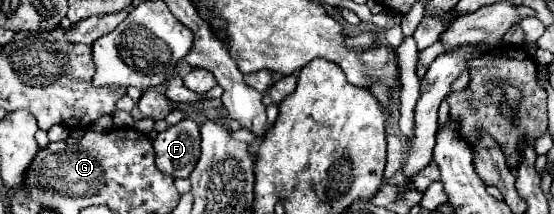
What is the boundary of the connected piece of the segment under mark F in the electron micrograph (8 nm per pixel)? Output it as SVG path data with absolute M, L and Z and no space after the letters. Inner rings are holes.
M184 118L182 122L168 126L164 132L160 132L156 136L154 150L156 150L156 166L162 172L170 174L172 178L188 178L200 158L200 128L198 128L198 124L190 118Z

